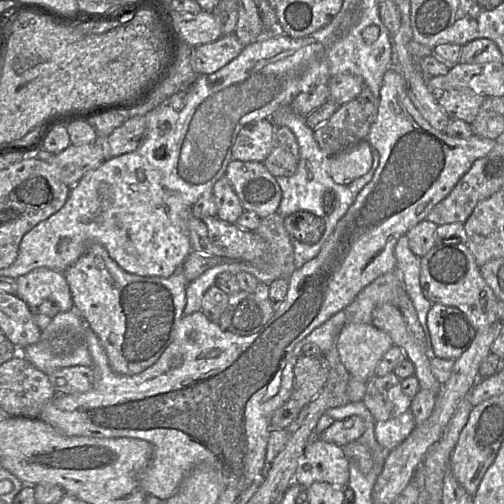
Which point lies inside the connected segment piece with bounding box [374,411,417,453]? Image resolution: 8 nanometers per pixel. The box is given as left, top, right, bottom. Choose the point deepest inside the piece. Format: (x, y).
(389, 434)

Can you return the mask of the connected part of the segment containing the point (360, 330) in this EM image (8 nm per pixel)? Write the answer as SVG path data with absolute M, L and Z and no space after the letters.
M345 324L336 342L342 364L351 376L368 381L375 375L375 369L393 346L391 338L373 324Z

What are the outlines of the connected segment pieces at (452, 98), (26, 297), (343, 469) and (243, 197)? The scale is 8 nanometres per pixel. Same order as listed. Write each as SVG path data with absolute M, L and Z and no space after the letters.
M470 89L447 90L438 96L439 104L451 119L472 123L487 97Z
M40 267L17 279L16 295L33 310L37 310L45 300L57 303L60 311L74 308L70 289L64 272Z
M318 436L305 448L295 472L295 482L306 488L314 482L326 482L345 489L349 474L349 460L343 448Z
M232 160L226 170L225 177L231 182L245 210L253 211L261 219L276 214L282 200L282 190L264 163Z

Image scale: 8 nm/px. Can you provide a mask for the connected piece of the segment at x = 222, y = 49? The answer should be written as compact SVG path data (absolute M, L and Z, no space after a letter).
M236 33L223 35L218 40L194 49L192 65L199 75L212 74L235 59L243 50Z

